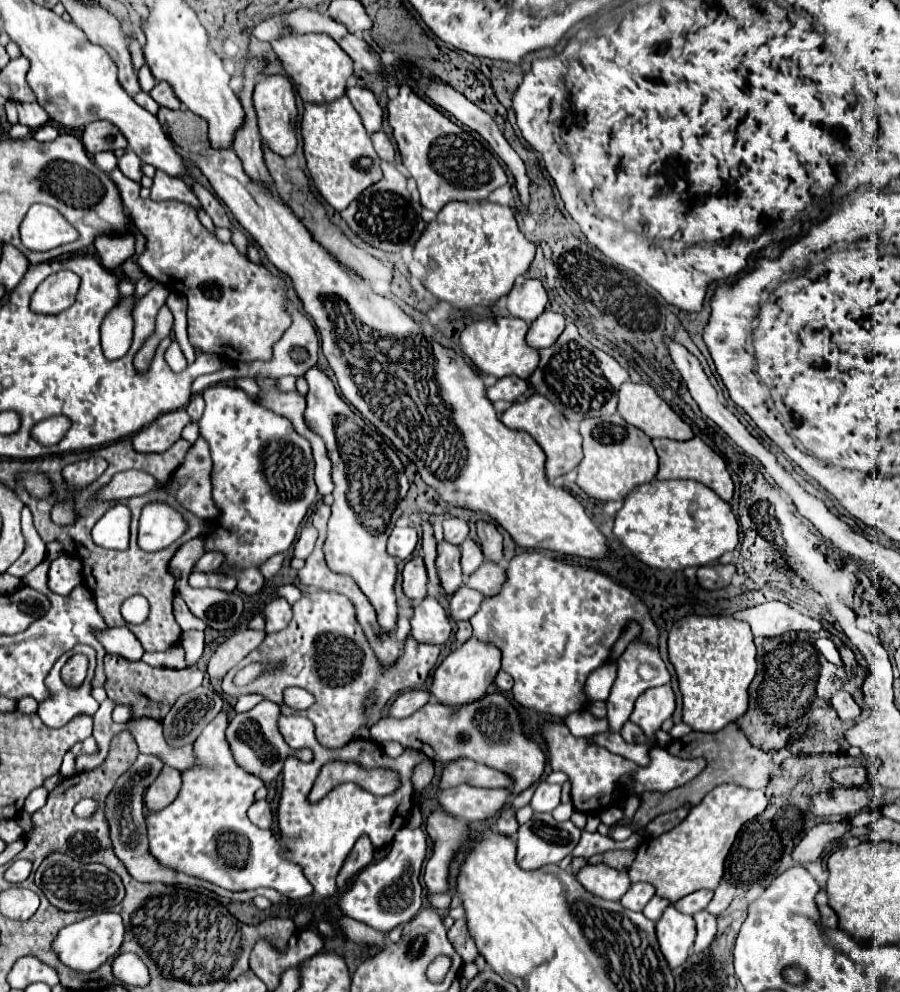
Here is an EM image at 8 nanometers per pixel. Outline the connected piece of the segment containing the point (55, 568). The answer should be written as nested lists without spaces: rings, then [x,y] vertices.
[[[61,555],[55,561],[51,561],[47,577],[47,585],[53,593],[69,595],[73,587],[81,583],[81,561],[71,555]]]

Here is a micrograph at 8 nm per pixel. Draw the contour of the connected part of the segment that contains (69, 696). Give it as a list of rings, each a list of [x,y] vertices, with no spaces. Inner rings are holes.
[[[79,644],[67,651],[67,655],[61,656],[53,665],[51,675],[47,677],[47,687],[55,691],[55,699],[47,699],[47,703],[39,705],[39,717],[47,727],[63,727],[77,715],[89,715],[93,717],[99,709],[99,703],[91,697],[90,680],[94,677],[96,668],[96,652],[87,645]],[[75,653],[87,655],[89,668],[86,679],[79,687],[68,687],[61,681],[61,669],[67,659]]]

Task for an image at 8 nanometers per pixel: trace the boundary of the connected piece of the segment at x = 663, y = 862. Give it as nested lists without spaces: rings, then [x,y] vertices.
[[[733,783],[715,787],[703,801],[689,809],[687,817],[671,831],[649,837],[637,847],[635,861],[627,869],[631,881],[647,881],[655,887],[655,895],[675,903],[697,889],[717,889],[725,857],[739,833],[739,829],[765,811],[769,799],[759,789],[745,789]]]

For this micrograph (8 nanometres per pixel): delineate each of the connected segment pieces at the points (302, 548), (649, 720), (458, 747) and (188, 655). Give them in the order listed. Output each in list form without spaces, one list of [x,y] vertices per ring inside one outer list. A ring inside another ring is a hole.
[[[305,525],[301,529],[301,535],[299,535],[299,541],[295,545],[295,557],[297,559],[307,559],[315,547],[315,539],[317,539],[317,531],[313,525]]]
[[[671,685],[651,687],[639,695],[635,701],[635,709],[631,713],[631,721],[637,723],[647,737],[653,737],[665,719],[669,719],[675,711],[675,695]]]
[[[501,693],[485,695],[481,701],[463,705],[459,709],[431,701],[405,719],[385,717],[371,727],[371,739],[377,743],[397,741],[405,749],[417,747],[417,751],[425,753],[433,761],[449,763],[459,757],[469,757],[477,763],[499,769],[513,779],[513,797],[539,781],[545,767],[541,747],[525,737],[517,709]]]
[[[187,631],[181,635],[181,645],[185,649],[185,659],[189,665],[195,665],[203,653],[203,631]]]

